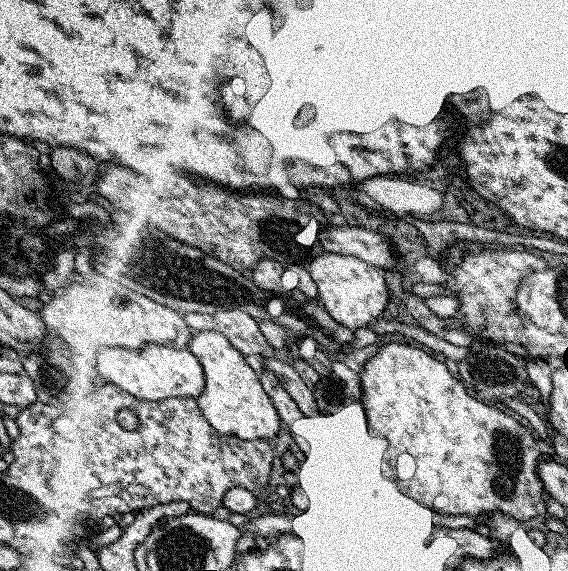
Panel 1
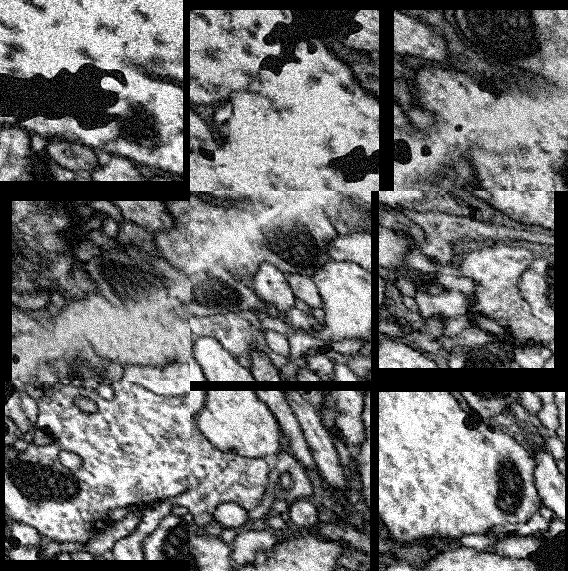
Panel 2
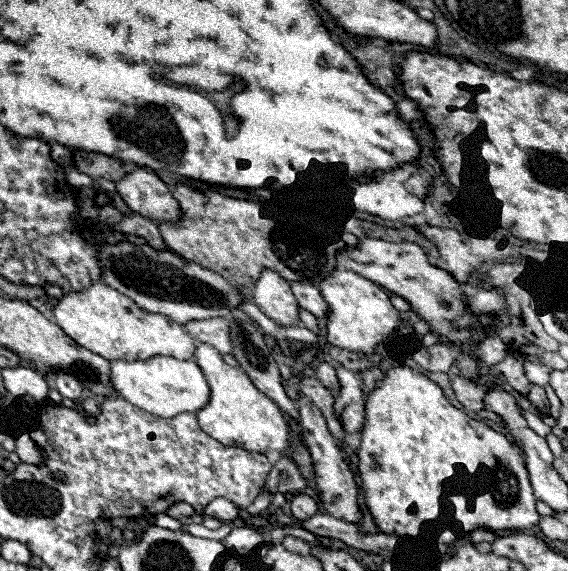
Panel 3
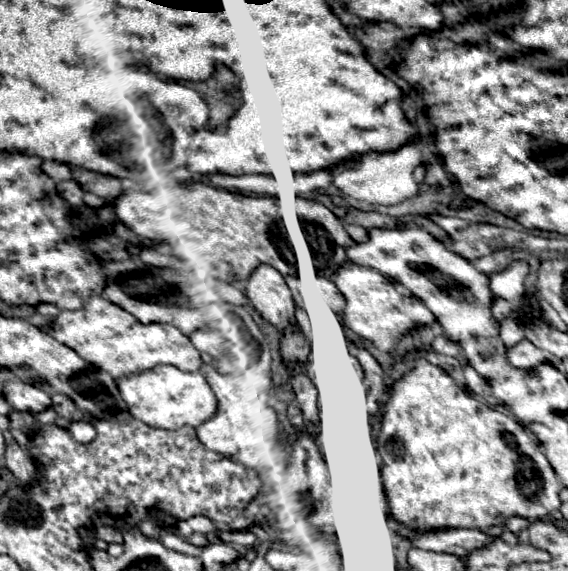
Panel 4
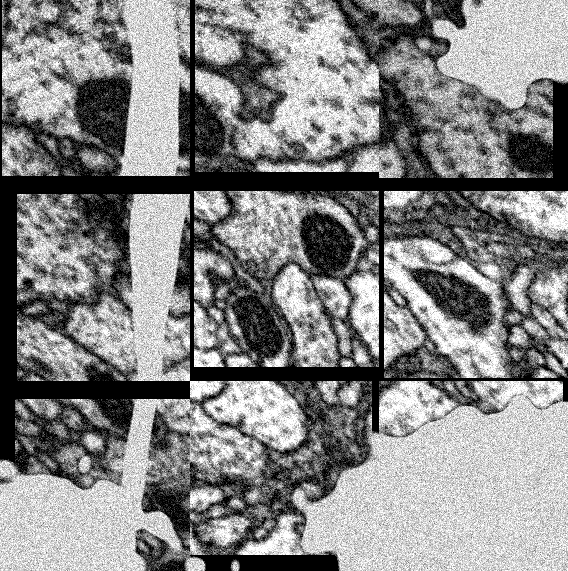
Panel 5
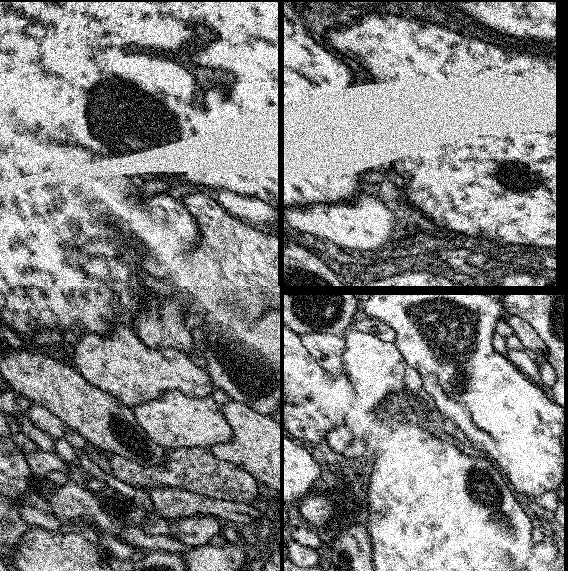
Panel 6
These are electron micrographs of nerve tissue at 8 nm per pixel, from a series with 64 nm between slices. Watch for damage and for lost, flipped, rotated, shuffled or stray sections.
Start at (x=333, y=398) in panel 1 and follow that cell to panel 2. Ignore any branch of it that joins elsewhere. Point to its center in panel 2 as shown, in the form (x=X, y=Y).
(x=342, y=410)

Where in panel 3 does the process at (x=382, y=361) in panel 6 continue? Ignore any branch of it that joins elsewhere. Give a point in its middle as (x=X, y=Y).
(x=361, y=316)

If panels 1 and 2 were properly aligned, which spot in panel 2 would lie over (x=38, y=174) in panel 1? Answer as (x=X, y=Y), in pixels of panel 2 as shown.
(x=25, y=159)

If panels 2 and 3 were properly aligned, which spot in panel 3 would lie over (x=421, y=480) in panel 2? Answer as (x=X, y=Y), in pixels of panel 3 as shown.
(x=416, y=473)

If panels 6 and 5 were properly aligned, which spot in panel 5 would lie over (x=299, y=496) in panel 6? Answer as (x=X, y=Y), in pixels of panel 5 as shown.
(x=298, y=448)

